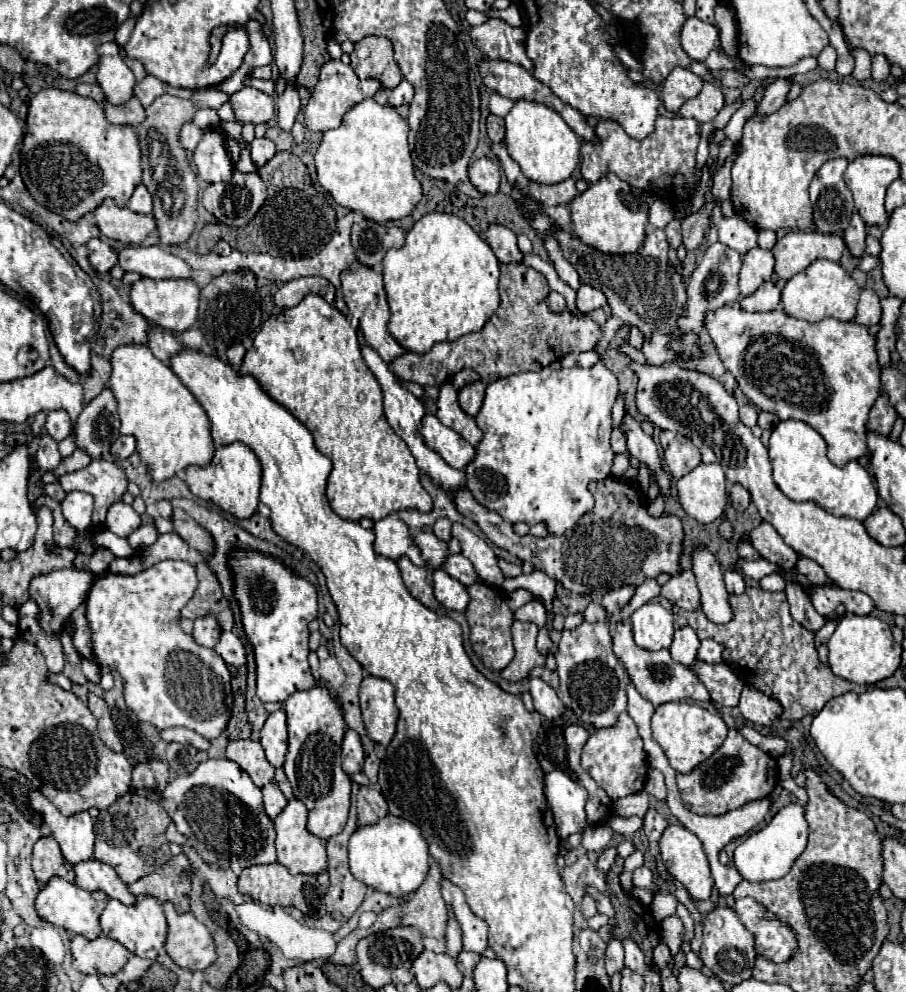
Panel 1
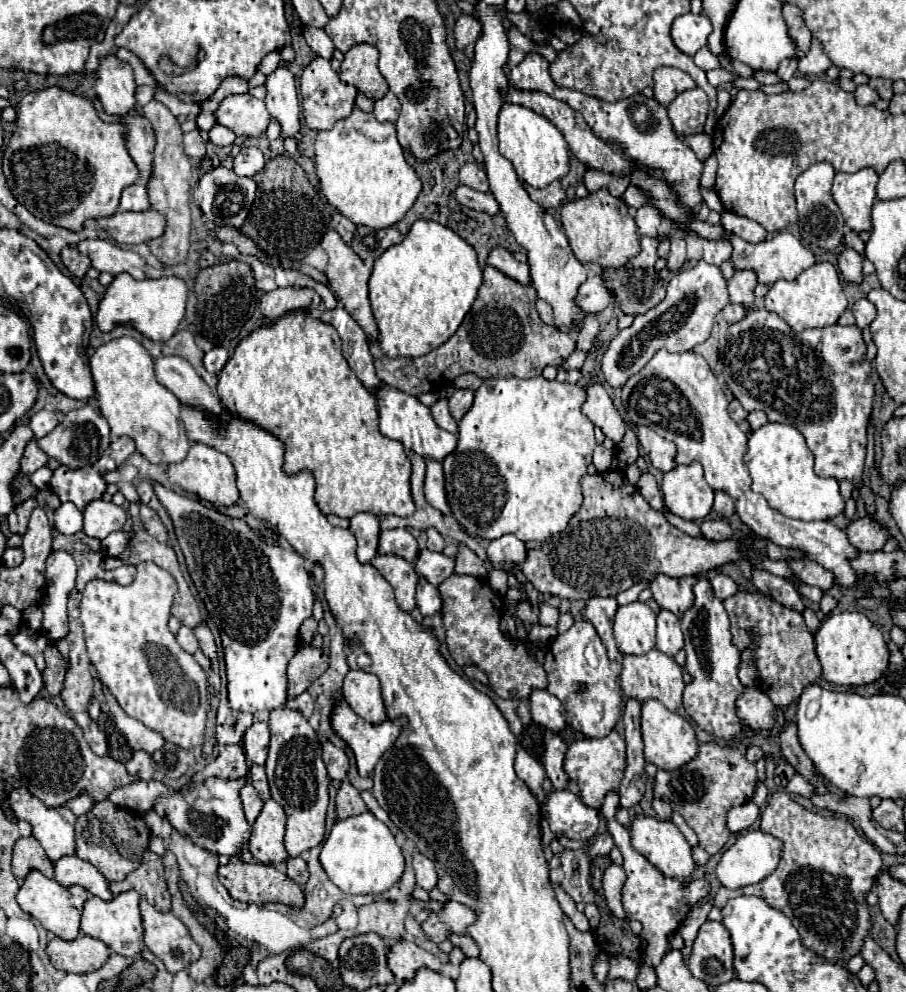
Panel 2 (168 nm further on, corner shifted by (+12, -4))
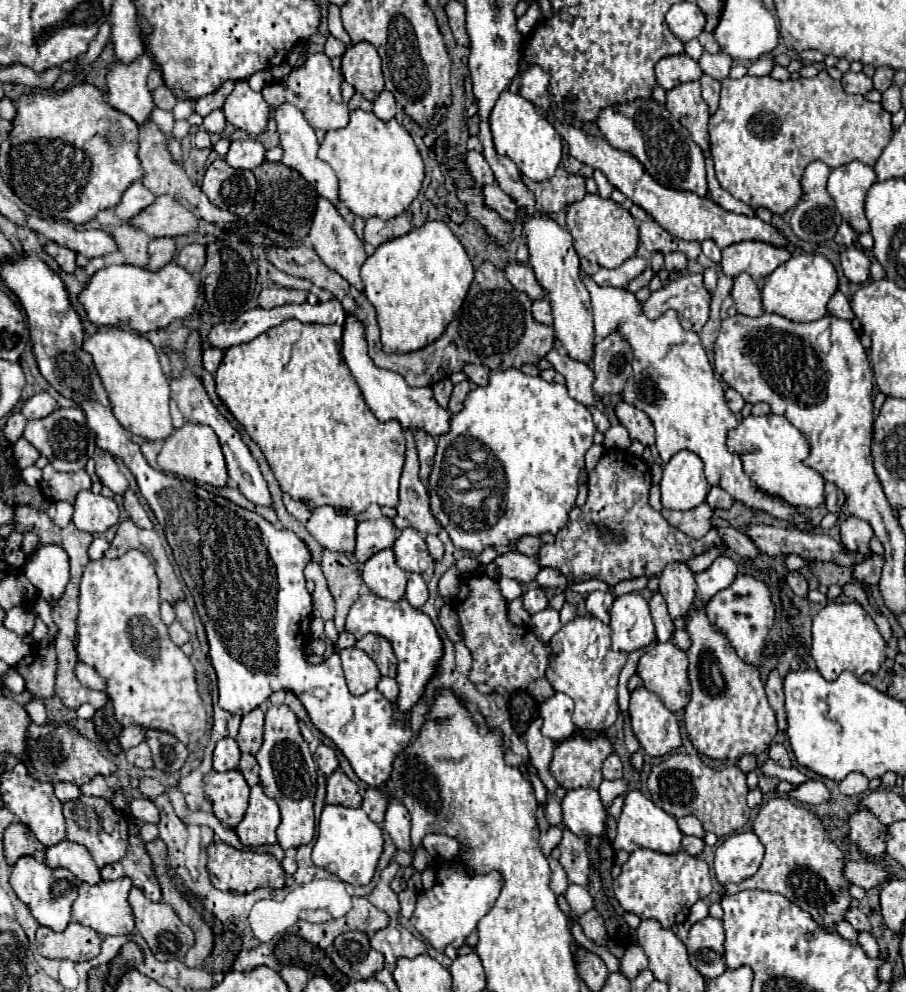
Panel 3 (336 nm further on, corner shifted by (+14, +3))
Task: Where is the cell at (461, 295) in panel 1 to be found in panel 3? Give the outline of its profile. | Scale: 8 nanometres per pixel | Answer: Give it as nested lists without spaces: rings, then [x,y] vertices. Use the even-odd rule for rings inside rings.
[[[428,221],[422,227],[412,229],[408,235],[382,243],[362,265],[362,281],[364,295],[376,309],[384,353],[410,353],[434,343],[462,307],[472,279],[474,267],[470,257],[458,237],[442,221]]]

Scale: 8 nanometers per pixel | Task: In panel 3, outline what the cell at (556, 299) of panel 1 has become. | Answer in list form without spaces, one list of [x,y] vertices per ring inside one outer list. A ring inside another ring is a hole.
[[[538,299],[534,301],[532,305],[532,315],[538,323],[544,323],[544,325],[552,325],[552,307],[546,299]]]

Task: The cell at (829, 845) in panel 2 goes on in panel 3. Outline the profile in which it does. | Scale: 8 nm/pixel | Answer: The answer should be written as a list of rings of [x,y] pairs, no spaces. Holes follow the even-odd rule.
[[[772,797],[762,805],[752,829],[766,847],[762,865],[756,875],[740,883],[724,885],[724,895],[732,895],[742,889],[780,893],[796,903],[802,911],[810,913],[812,919],[828,933],[834,933],[836,925],[846,921],[846,913],[852,907],[852,895],[848,891],[852,883],[844,877],[846,851],[836,847],[836,843],[828,837],[828,827],[816,817],[816,813],[796,807],[794,801]]]

